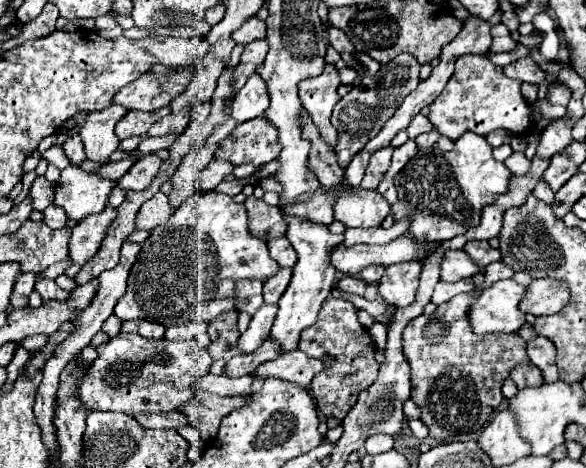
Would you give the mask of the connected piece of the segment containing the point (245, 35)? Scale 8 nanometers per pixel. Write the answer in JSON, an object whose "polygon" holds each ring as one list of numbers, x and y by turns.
{"polygon":[[256,16,248,18,242,24,242,28,232,34,232,38,236,44,248,44,254,40,262,40,262,38,266,38,266,24,262,20,258,20]]}

